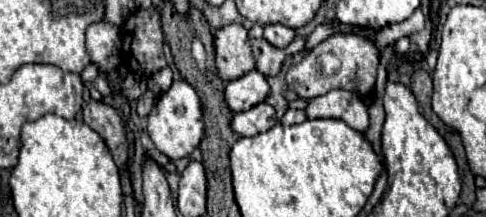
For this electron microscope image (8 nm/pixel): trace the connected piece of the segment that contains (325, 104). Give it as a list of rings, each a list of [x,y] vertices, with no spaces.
[[[330,90],[324,96],[318,96],[308,102],[308,118],[338,118],[344,120],[350,128],[364,132],[368,128],[368,108],[360,100],[358,92]]]

